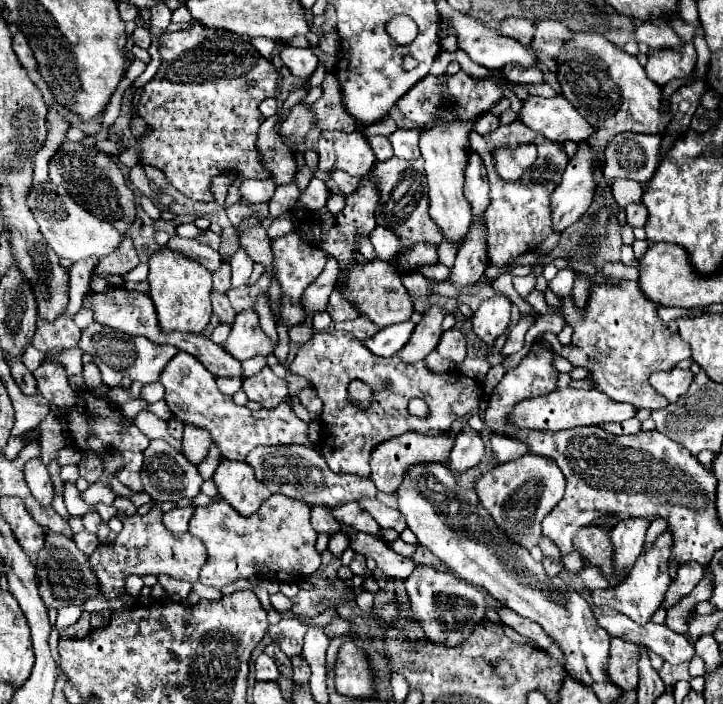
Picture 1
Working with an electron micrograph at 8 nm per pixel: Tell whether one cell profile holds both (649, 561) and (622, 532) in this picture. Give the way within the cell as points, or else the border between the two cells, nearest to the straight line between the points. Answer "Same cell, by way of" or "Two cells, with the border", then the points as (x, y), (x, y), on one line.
Two cells, with the border (608, 587), (621, 584), (624, 578), (628, 577), (629, 571), (632, 570), (633, 563), (636, 563), (640, 554), (644, 551)

